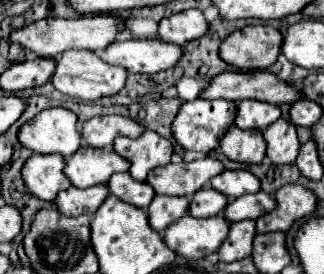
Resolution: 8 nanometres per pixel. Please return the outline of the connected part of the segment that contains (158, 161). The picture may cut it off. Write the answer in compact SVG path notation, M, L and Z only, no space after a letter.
M147 130L143 136L139 136L135 140L119 136L115 140L113 148L119 156L123 156L131 162L129 174L139 182L145 182L147 174L153 168L169 164L171 156L173 156L173 144L151 130Z

